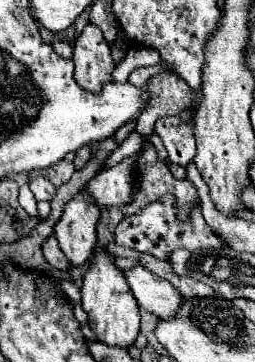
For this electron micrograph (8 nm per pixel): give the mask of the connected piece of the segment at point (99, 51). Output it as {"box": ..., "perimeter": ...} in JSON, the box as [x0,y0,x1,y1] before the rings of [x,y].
{"box":[73,24,115,92],"perimeter":[[[87,24],[85,30],[77,36],[73,62],[75,62],[75,80],[85,90],[99,92],[103,84],[111,82],[115,62],[111,58],[109,44],[105,42],[101,30],[95,24]]]}

